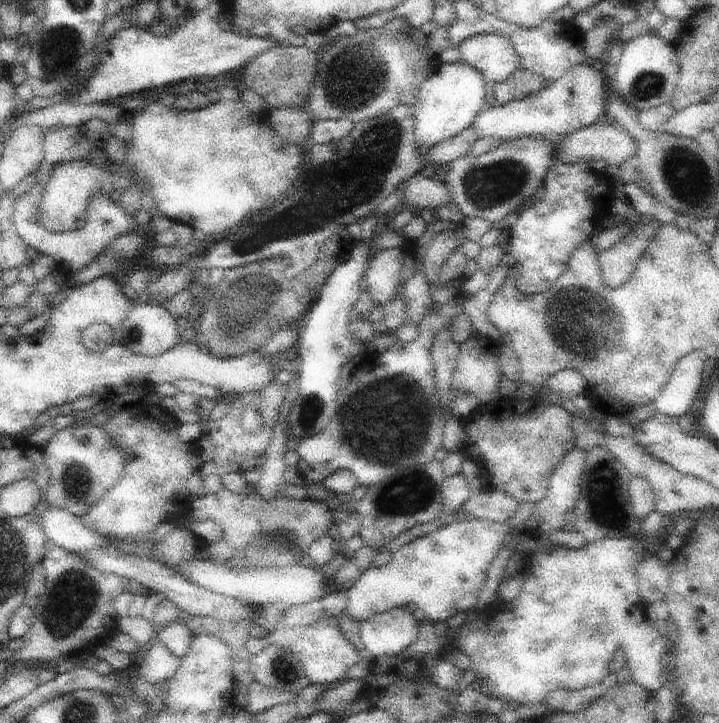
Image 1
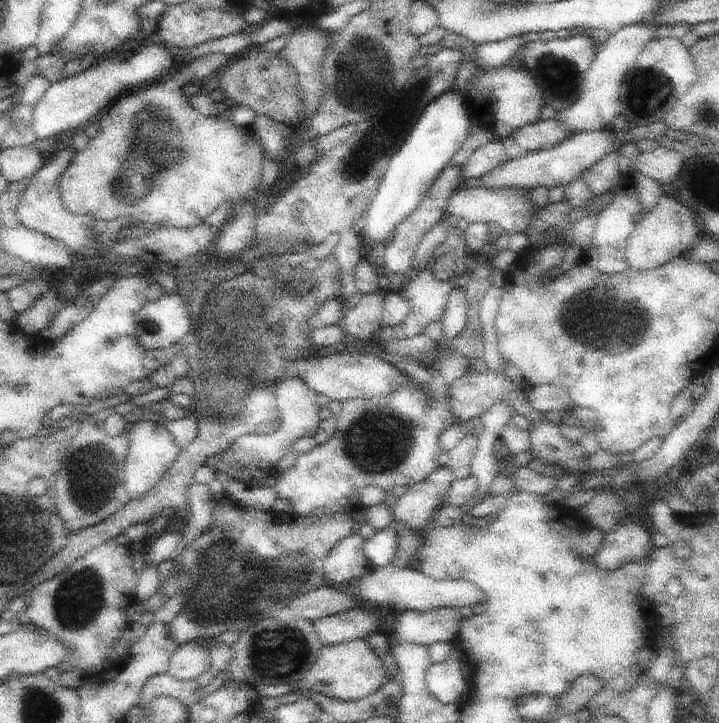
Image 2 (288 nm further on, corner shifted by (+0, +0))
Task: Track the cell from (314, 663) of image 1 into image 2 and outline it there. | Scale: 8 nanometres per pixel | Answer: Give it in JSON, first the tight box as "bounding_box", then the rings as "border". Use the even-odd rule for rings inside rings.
{"bounding_box":[295,640,391,702],"border":[[[355,640],[347,644],[337,644],[337,646],[323,646],[317,662],[309,668],[305,678],[295,686],[301,686],[301,690],[309,690],[309,692],[323,694],[329,698],[357,702],[357,700],[377,694],[389,680],[391,678],[383,666],[383,660],[371,650],[369,642]]]}

